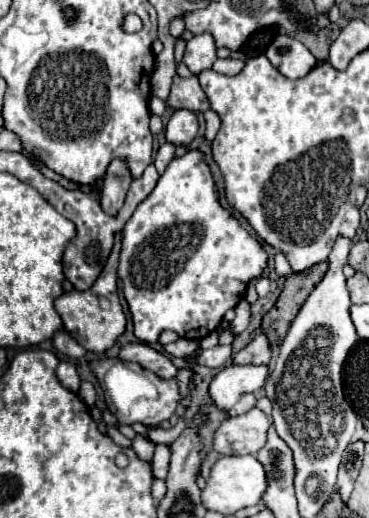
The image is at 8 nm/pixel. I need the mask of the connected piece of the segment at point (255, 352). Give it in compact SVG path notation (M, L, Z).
M259 334L243 350L239 350L233 356L233 364L255 364L255 366L259 366L259 364L269 364L269 358L271 358L269 342L267 342L265 334Z

